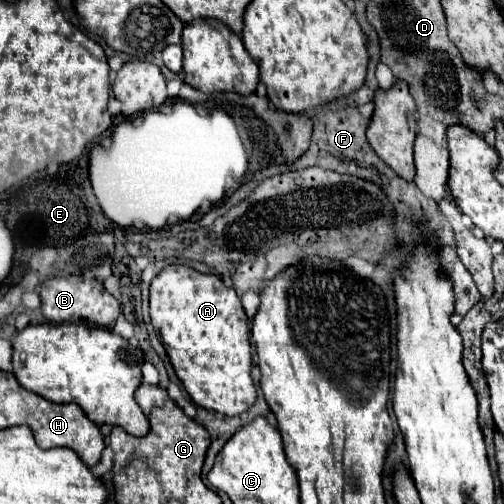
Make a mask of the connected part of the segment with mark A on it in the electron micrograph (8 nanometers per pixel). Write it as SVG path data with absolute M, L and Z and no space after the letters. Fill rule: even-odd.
M186 265L164 267L150 285L150 319L154 329L160 333L170 363L188 391L190 399L208 411L222 413L226 417L248 411L256 401L256 385L250 377L252 369L252 345L250 345L250 323L240 305L240 297L234 289L228 289L220 277L198 273Z

